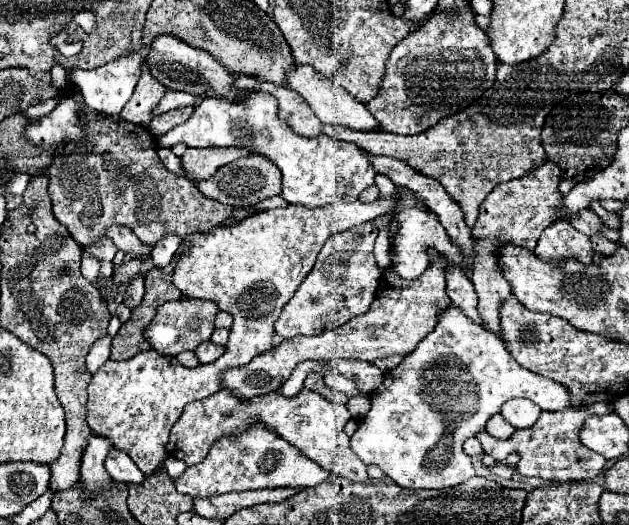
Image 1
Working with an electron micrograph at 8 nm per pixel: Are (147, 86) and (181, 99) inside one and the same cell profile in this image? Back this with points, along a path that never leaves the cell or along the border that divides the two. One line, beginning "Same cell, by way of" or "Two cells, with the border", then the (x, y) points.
Two cells, with the border (155, 116), (155, 108), (157, 108), (158, 103), (160, 103), (160, 101), (165, 97), (167, 90)

